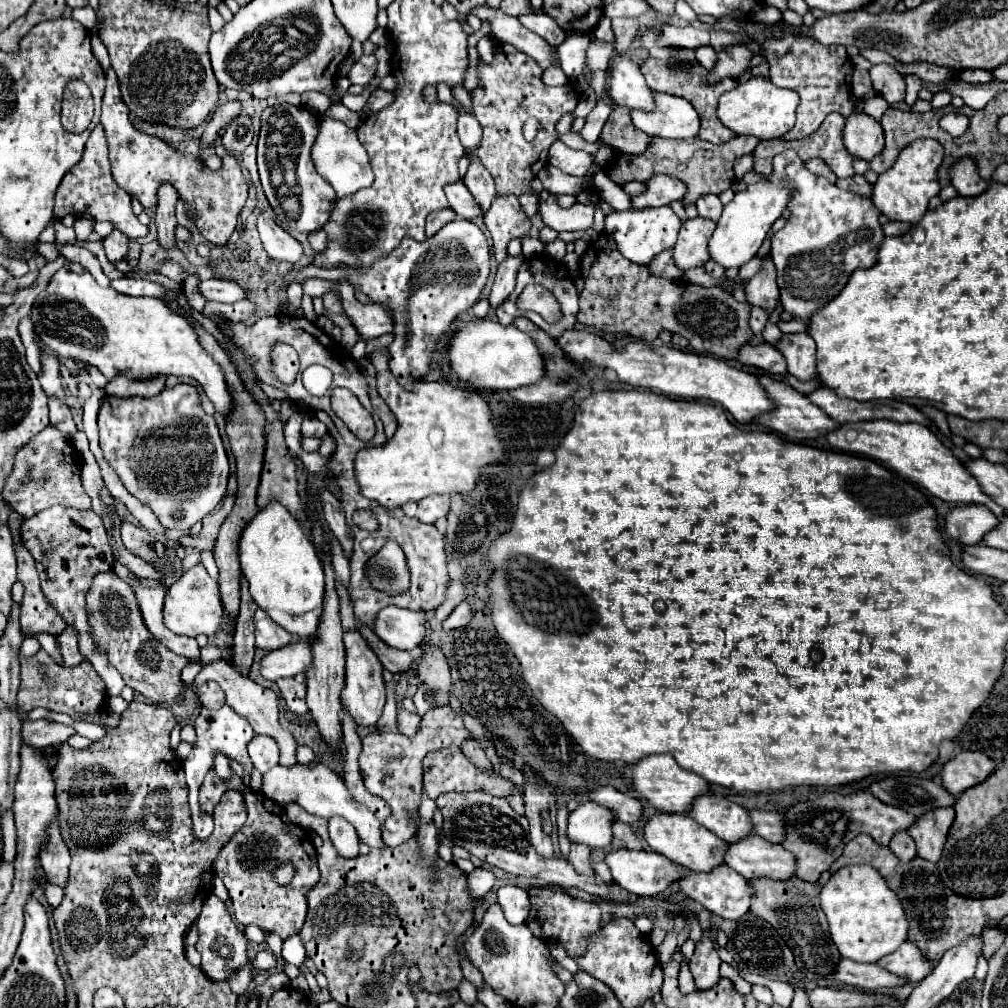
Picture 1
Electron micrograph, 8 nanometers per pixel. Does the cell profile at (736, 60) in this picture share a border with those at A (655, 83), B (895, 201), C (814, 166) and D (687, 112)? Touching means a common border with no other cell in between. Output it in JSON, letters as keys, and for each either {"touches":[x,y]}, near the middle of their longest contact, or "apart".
{"A":{"touches":[718,82]},"B":"apart","C":"apart","D":"apart"}

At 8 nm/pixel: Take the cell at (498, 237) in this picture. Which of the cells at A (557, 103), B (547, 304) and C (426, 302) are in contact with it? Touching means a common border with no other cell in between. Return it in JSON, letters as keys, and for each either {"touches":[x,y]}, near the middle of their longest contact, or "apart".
{"A":{"touches":[518,202]},"B":"apart","C":{"touches":[490,243]}}

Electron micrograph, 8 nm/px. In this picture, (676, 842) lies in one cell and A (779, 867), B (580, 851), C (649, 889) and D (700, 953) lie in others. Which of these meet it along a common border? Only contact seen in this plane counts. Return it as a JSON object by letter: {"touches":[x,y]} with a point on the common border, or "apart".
{"A":{"touches":[725,854]},"B":"apart","C":{"touches":[668,858]},"D":"apart"}

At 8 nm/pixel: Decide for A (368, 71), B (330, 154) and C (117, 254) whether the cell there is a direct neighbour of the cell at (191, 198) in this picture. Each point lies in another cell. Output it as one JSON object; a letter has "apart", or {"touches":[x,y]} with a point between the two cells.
{"A":"apart","B":"apart","C":"apart"}

